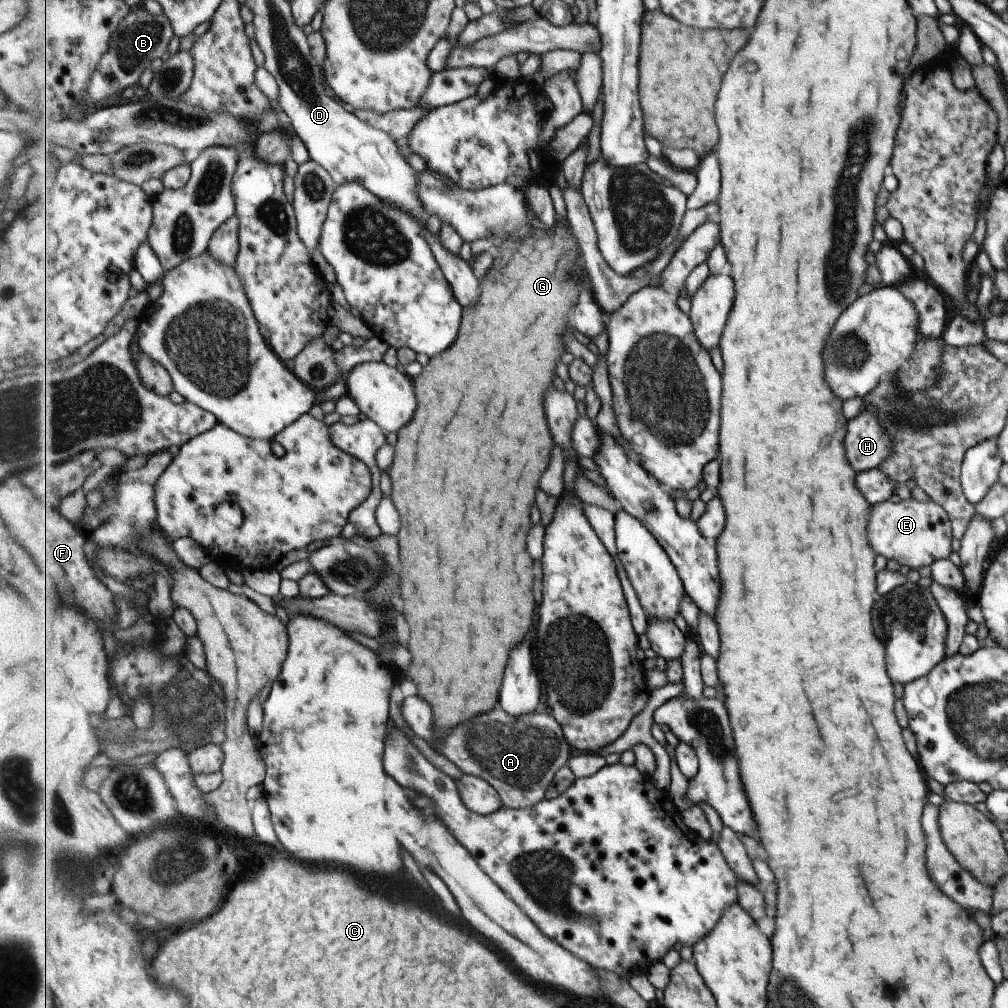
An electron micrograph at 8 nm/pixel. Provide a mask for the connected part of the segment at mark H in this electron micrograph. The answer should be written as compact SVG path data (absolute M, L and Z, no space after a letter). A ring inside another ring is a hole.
M873 406L860 408L859 413L847 422L843 444L847 444L847 464L851 464L855 472L877 469L889 458L893 446L891 436L881 430Z

